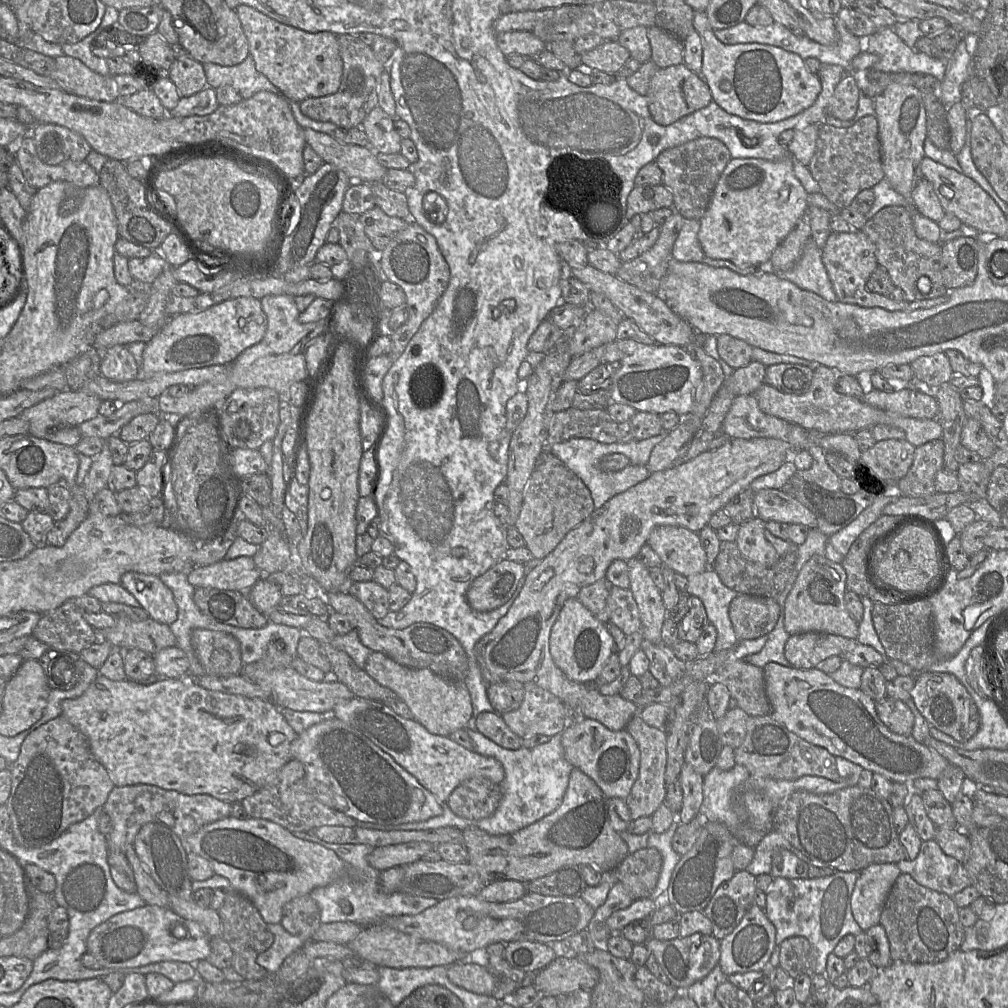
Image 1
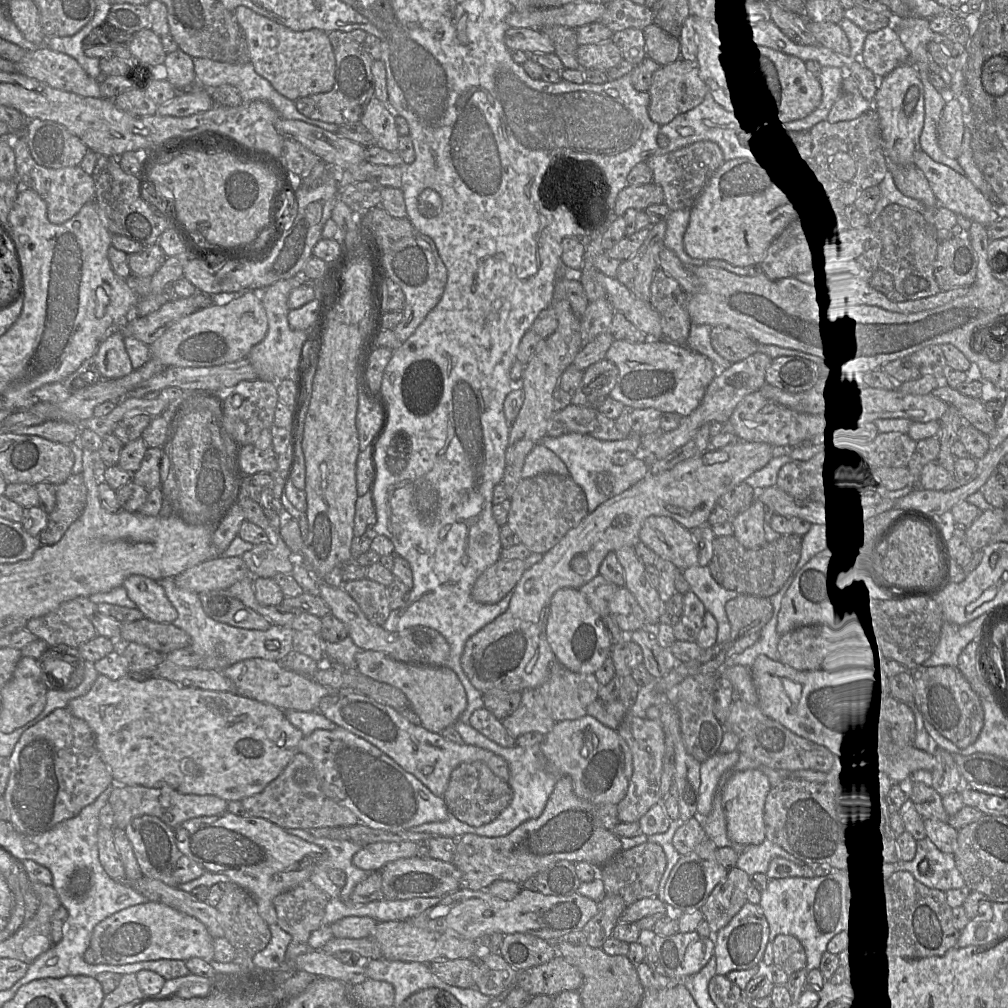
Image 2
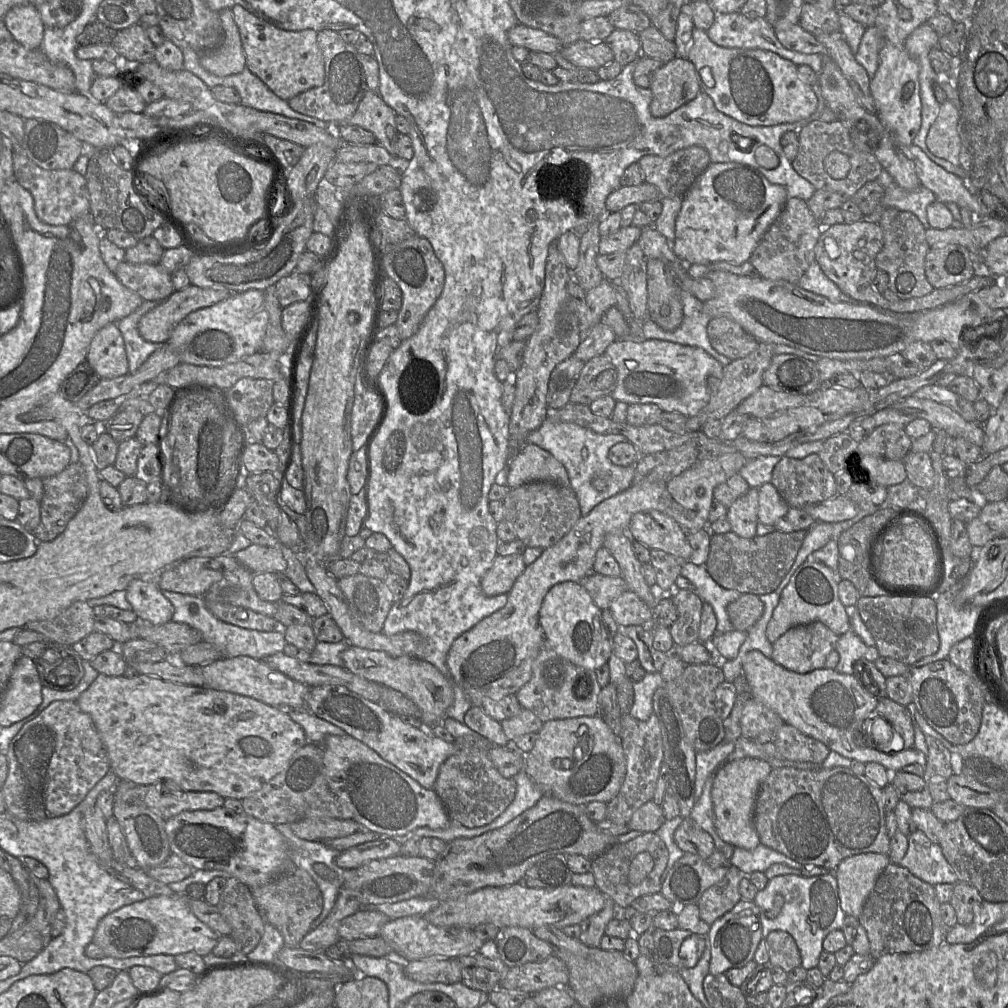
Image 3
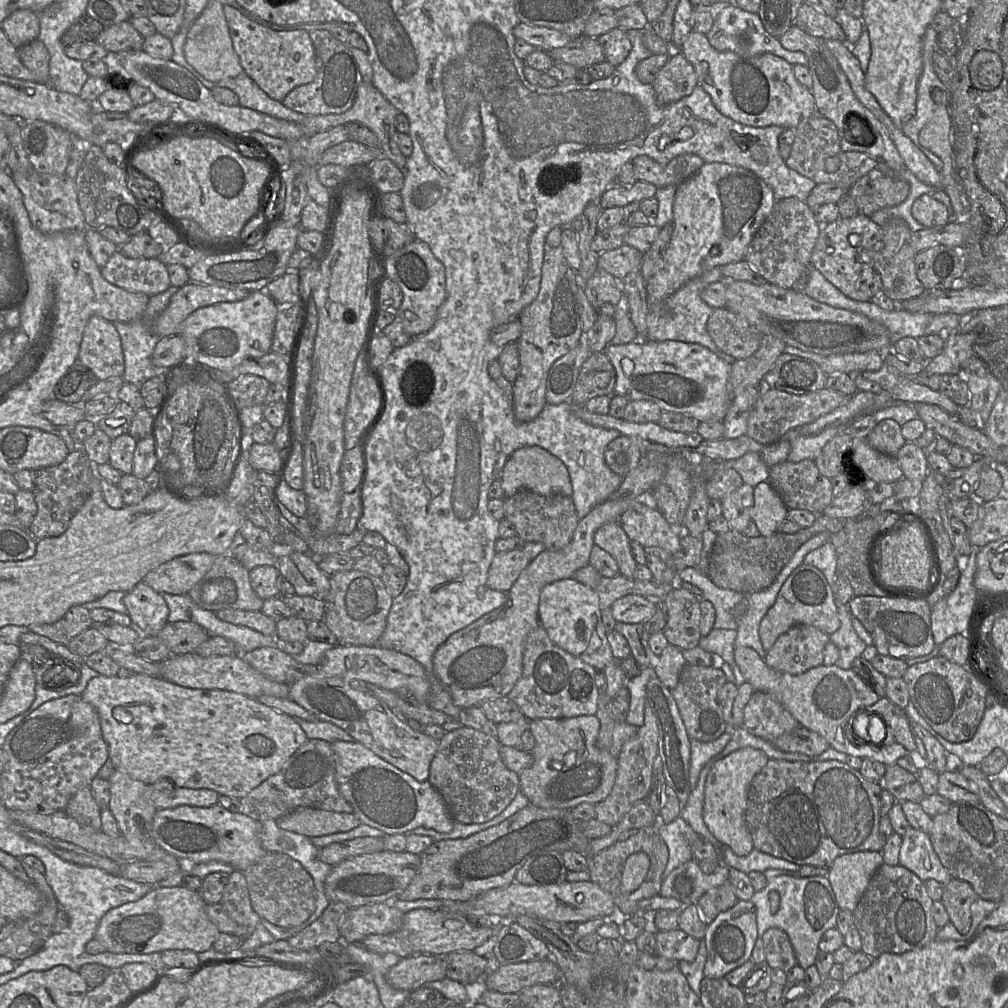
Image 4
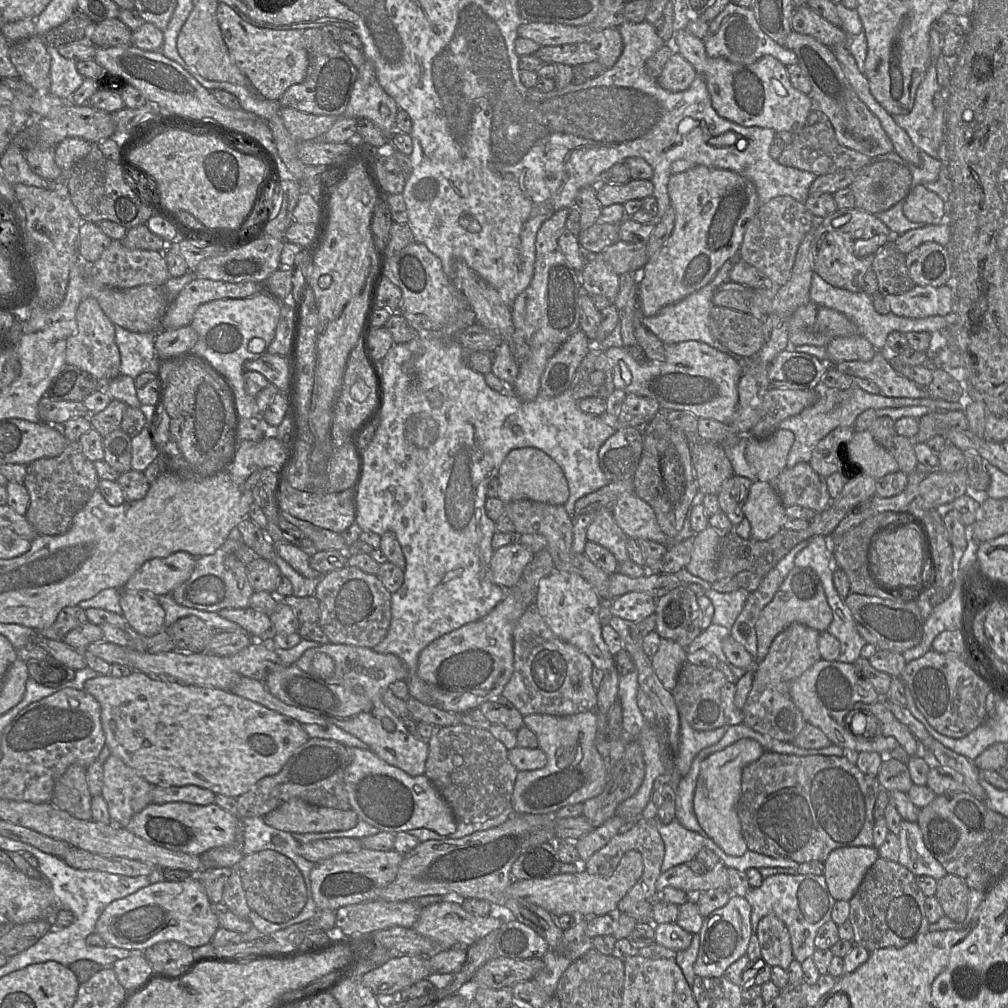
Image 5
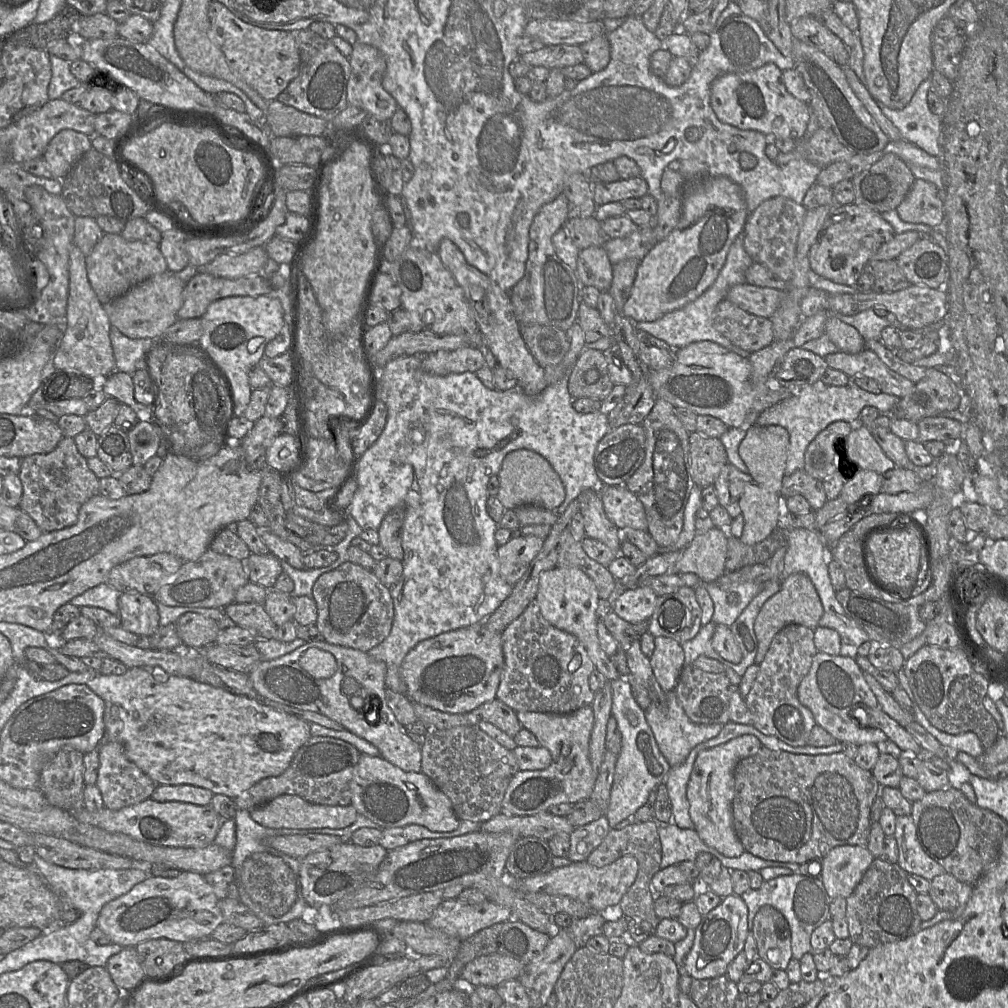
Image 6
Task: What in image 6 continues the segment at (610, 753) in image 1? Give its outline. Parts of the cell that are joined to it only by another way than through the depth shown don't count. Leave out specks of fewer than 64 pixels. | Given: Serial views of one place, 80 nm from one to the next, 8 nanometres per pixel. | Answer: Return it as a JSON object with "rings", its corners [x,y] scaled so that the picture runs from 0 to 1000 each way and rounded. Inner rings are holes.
{"rings":[[[586,699],[562,708],[514,705],[512,709],[518,721],[527,725],[536,740],[545,744],[548,756],[539,764],[515,764],[502,783],[497,807],[504,810],[528,810],[544,806],[546,801],[554,798],[570,798],[584,793],[593,768],[584,753],[585,730],[589,719]]]}

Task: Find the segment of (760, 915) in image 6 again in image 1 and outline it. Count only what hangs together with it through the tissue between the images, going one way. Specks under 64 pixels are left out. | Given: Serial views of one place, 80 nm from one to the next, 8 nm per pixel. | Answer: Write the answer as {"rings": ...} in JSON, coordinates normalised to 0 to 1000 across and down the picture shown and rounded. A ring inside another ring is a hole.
{"rings":[[[783,930],[774,937],[773,941],[773,957],[785,972],[796,966],[809,966],[811,944],[800,931]]]}

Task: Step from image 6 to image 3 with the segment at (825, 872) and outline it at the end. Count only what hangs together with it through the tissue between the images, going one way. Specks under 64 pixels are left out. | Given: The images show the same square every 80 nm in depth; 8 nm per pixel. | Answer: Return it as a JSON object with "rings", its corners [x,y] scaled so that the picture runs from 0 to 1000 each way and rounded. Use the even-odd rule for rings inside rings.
{"rings":[[[850,847],[834,854],[827,863],[835,903],[851,911],[856,899],[877,862],[883,857],[880,848]]]}

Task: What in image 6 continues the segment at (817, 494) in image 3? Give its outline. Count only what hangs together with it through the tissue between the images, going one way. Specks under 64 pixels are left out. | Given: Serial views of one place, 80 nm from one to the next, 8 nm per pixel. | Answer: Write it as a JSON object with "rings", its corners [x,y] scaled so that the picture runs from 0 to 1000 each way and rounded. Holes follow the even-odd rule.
{"rings":[[[797,465],[778,472],[774,491],[779,495],[795,491],[802,497],[806,507],[814,505],[820,497],[816,477],[804,472]]]}

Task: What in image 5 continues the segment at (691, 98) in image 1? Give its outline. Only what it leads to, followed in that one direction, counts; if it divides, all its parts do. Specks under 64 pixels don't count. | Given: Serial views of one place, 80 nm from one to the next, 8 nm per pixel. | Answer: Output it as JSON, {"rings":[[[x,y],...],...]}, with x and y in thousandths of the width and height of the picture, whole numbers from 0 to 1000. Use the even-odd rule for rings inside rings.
{"rings":[[[671,51],[664,57],[651,80],[658,88],[670,92],[682,89],[690,75],[688,65]]]}

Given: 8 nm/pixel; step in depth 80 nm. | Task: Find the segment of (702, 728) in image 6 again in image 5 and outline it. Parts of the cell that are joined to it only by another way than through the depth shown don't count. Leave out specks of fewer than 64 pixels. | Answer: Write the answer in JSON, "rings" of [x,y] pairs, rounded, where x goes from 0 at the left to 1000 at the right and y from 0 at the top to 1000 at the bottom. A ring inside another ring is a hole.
{"rings":[[[675,712],[674,747],[671,752],[671,761],[679,770],[683,767],[689,750],[698,742],[710,738],[719,728],[718,719],[705,725],[688,724],[679,712]]]}

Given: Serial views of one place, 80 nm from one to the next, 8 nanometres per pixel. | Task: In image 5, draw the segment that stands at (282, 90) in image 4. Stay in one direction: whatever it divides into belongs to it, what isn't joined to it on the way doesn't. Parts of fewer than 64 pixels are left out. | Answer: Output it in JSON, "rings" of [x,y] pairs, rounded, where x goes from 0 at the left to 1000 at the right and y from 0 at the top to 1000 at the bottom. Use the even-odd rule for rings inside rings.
{"rings":[[[217,2],[214,16],[229,60],[263,98],[276,100],[287,86],[302,79],[306,67],[306,54],[300,38],[302,30],[255,28],[240,20],[221,2]]]}

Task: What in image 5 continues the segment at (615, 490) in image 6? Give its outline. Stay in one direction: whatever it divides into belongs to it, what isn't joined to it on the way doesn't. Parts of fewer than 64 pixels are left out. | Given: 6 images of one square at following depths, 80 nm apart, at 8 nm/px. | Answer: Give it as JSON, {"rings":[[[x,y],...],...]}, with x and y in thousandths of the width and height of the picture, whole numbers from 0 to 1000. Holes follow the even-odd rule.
{"rings":[[[630,489],[616,491],[605,504],[609,516],[623,534],[666,540],[666,535],[656,526],[648,504]]]}

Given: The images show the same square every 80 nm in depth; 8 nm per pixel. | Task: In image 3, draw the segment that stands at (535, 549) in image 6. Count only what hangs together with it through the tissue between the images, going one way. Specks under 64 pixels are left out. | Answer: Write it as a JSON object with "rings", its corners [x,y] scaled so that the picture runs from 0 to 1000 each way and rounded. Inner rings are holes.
{"rings":[[[493,550],[488,562],[477,574],[477,584],[482,591],[503,589],[522,561],[519,550],[496,552]]]}

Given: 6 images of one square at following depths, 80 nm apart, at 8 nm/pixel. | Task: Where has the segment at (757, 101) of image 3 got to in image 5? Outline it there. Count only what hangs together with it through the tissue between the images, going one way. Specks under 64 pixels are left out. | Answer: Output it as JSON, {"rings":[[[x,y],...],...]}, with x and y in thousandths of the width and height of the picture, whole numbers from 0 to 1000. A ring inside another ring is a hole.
{"rings":[[[681,30],[669,34],[667,46],[698,77],[706,106],[714,116],[734,125],[765,127],[769,131],[787,132],[801,123],[807,101],[786,85],[780,65],[767,56],[759,55],[746,63],[706,58],[700,53],[698,40]]]}

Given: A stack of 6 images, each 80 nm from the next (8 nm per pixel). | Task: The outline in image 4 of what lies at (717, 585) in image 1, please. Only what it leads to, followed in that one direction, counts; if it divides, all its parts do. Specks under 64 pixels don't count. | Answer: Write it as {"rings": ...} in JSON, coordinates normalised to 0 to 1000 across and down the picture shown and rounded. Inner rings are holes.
{"rings":[[[681,563],[672,568],[672,576],[690,580],[696,587],[695,592],[704,596],[709,604],[708,623],[731,624],[731,615],[727,611],[728,601],[739,591],[735,587],[714,583],[706,577],[700,568],[690,563]]]}

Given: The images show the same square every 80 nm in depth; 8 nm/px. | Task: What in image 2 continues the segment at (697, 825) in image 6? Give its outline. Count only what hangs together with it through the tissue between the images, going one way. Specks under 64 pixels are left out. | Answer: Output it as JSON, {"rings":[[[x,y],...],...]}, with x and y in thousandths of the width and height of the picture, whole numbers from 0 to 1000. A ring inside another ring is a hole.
{"rings":[[[754,763],[722,764],[713,774],[716,803],[724,833],[738,838],[752,838],[759,833],[758,799],[765,779]]]}

